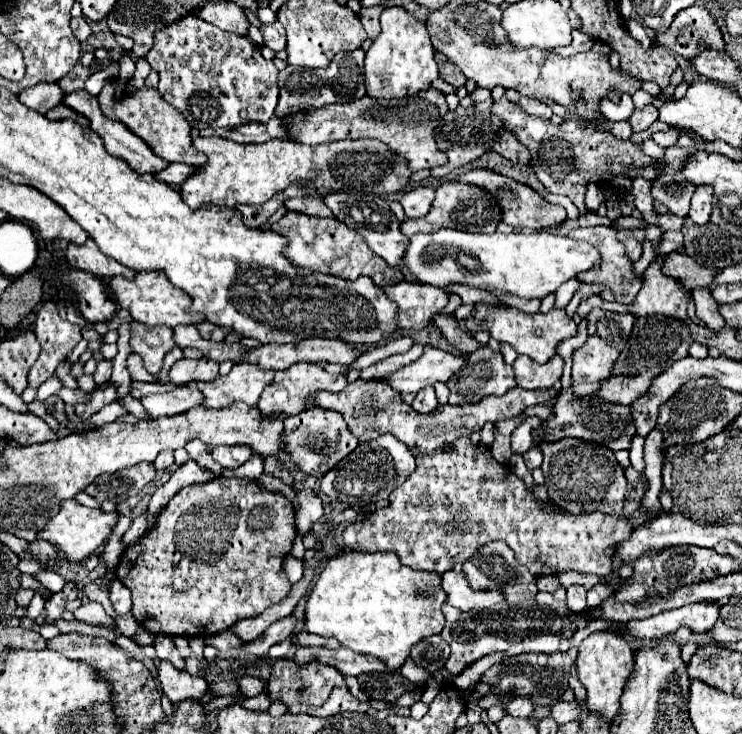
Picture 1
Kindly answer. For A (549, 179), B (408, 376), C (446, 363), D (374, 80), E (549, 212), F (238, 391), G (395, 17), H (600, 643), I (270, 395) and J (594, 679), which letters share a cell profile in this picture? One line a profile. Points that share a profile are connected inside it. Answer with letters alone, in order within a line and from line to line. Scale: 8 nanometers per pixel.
A
B C
D G
E
F
H J
I

